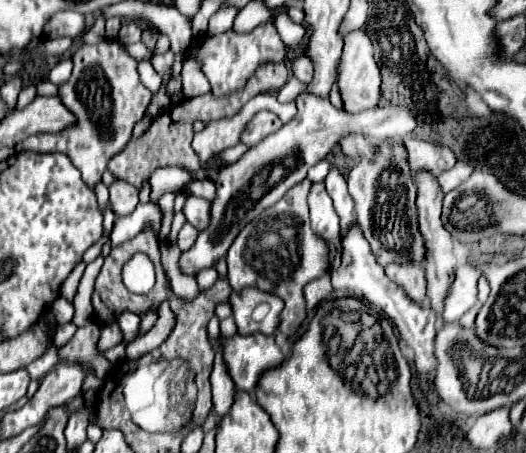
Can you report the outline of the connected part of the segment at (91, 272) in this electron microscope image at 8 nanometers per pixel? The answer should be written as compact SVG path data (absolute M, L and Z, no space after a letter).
M100 254L93 262L85 268L80 280L78 291L73 300L75 314L73 323L78 327L83 327L91 322L94 310L91 303L91 296L94 290L95 280L104 263L104 257Z

